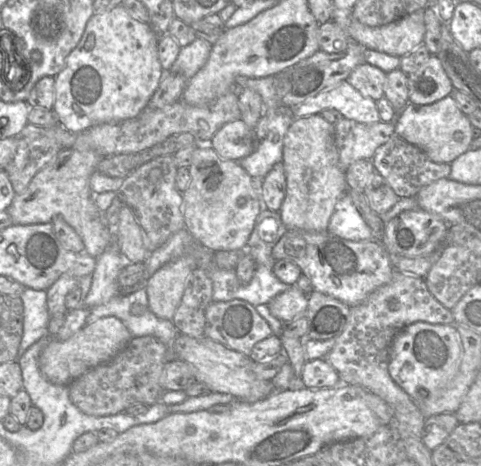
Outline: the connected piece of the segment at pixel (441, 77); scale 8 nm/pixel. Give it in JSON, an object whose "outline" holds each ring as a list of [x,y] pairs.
{"outline":[[[437,55],[422,64],[407,77],[409,102],[427,105],[452,94],[454,87]]]}

